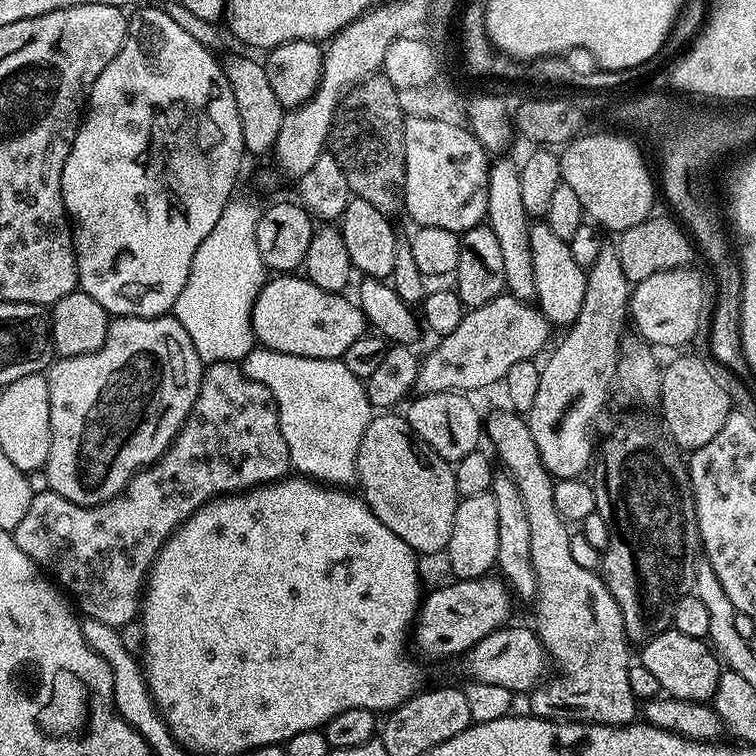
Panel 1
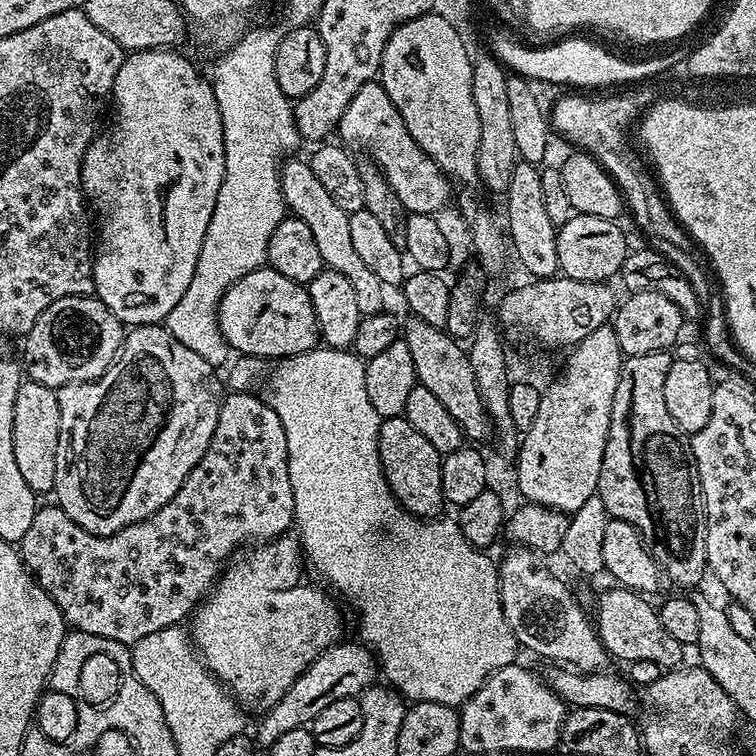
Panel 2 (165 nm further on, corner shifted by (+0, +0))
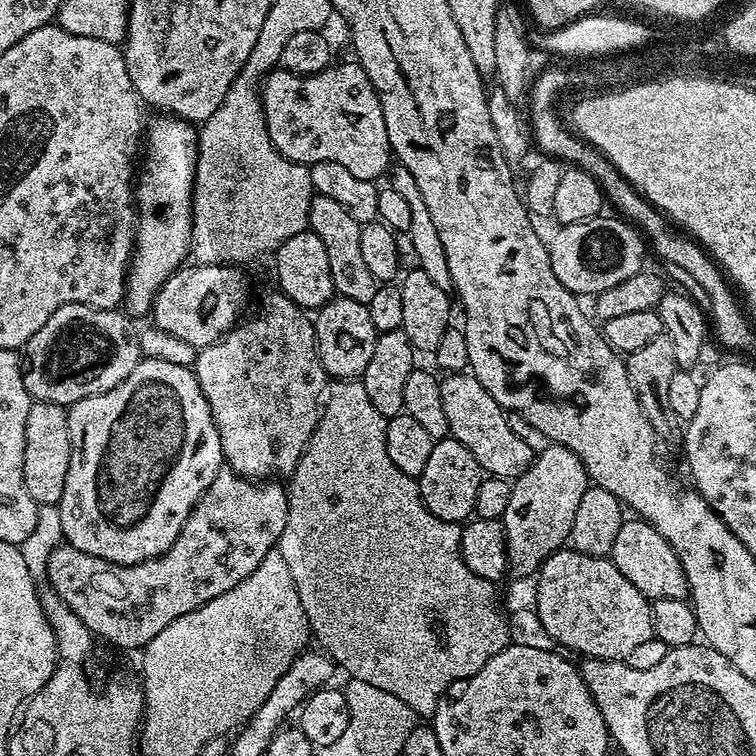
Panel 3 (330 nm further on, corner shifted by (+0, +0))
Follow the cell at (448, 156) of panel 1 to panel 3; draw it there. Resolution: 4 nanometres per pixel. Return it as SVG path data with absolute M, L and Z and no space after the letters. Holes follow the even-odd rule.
M355 62L349 64L333 63L326 70L309 76L299 76L280 66L268 73L262 81L262 99L266 126L274 146L287 160L299 164L314 165L325 160L346 166L350 174L357 178L379 181L379 176L389 171L390 149L386 134L386 118L382 118L382 102L362 66Z

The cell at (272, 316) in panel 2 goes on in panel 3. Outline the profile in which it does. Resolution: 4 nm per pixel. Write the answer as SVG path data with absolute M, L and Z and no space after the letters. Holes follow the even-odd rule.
M192 262L181 266L174 274L170 274L170 278L166 278L166 282L162 282L152 303L151 323L166 330L166 334L174 334L174 338L182 338L182 342L190 342L190 346L197 350L218 342L245 315L248 280L240 272L243 271L231 264Z

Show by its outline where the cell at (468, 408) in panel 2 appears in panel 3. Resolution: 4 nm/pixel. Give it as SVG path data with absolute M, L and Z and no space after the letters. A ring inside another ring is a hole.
M471 371L447 373L440 380L440 389L450 436L470 450L484 474L513 481L530 467L534 455L531 443L510 430L509 413L490 398L490 390Z

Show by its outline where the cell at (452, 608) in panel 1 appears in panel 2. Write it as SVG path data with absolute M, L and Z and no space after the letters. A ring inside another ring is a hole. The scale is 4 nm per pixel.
M355 643L331 644L321 656L310 662L308 669L296 679L290 690L286 690L286 694L282 694L280 701L259 717L260 725L257 726L256 732L254 731L254 740L261 749L268 750L282 734L289 733L290 730L309 727L312 720L318 718L318 713L325 706L330 706L330 702L338 702L338 698L351 696L359 698L363 692L377 683L376 656L367 644Z

